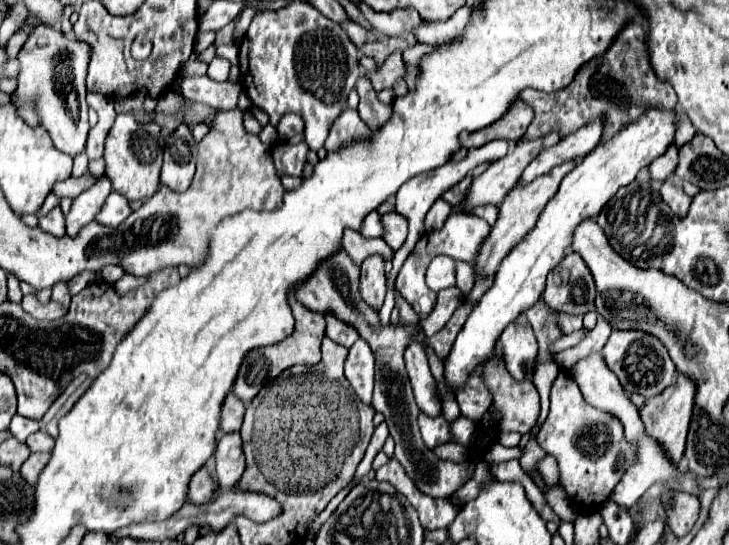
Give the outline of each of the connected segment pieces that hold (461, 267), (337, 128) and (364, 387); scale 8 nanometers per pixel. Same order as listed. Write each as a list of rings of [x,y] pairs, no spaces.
[[[456,260],[456,286],[460,290],[464,290],[464,294],[468,294],[472,290],[474,284],[474,276],[472,276],[472,266],[466,262]]]
[[[346,108],[332,124],[324,148],[328,152],[340,150],[340,146],[354,142],[356,138],[370,138],[370,136],[372,136],[372,130],[366,126],[366,122],[360,118],[360,114],[352,108]]]
[[[358,340],[346,360],[346,378],[352,384],[354,392],[364,404],[372,404],[372,382],[374,382],[374,354],[368,342]]]

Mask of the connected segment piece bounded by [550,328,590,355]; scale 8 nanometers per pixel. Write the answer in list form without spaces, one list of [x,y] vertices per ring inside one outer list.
[[[582,328],[582,330],[575,331],[572,334],[562,335],[554,344],[552,344],[550,353],[557,355],[561,351],[575,346],[584,339],[584,336],[588,336],[588,332],[590,332],[590,330]]]

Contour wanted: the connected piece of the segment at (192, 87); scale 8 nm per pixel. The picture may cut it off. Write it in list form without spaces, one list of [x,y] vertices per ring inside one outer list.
[[[198,76],[198,78],[184,78],[180,84],[182,96],[204,102],[206,106],[214,106],[216,110],[234,110],[238,108],[238,98],[242,92],[242,86],[238,82],[218,82],[210,76]]]

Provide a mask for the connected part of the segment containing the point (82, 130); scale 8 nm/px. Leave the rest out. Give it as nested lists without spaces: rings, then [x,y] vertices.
[[[28,16],[18,30],[28,32],[28,40],[24,42],[18,62],[18,86],[10,94],[12,102],[20,106],[32,104],[36,114],[40,116],[42,126],[54,140],[54,146],[70,156],[84,152],[86,136],[88,136],[88,104],[86,104],[86,74],[88,74],[88,58],[90,50],[86,42],[76,40],[74,36],[66,36],[64,32],[48,26],[48,24],[32,24],[32,16]]]

